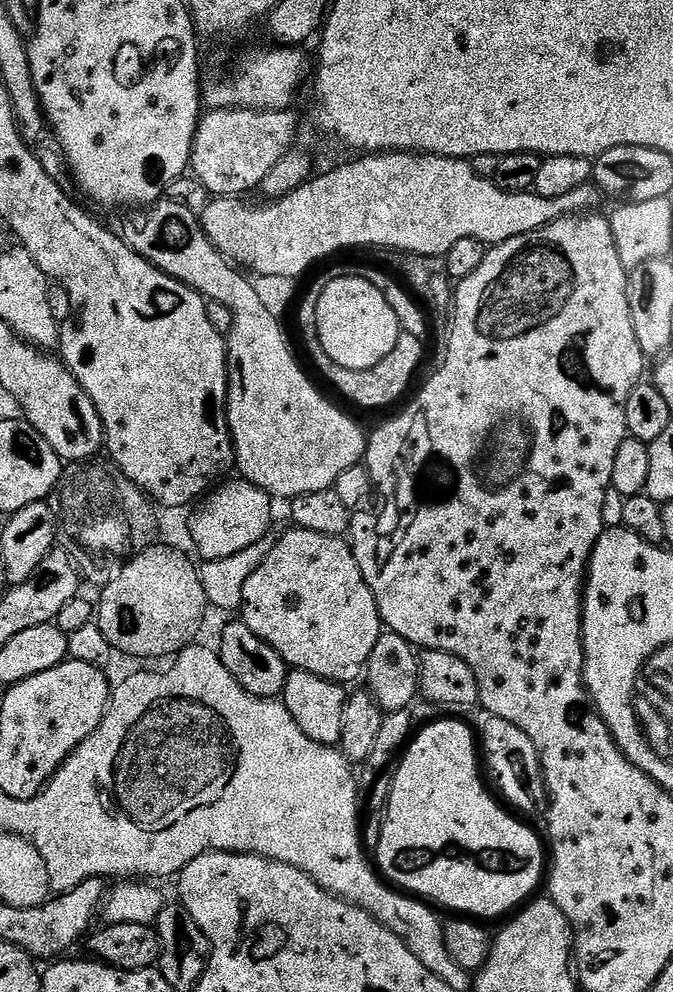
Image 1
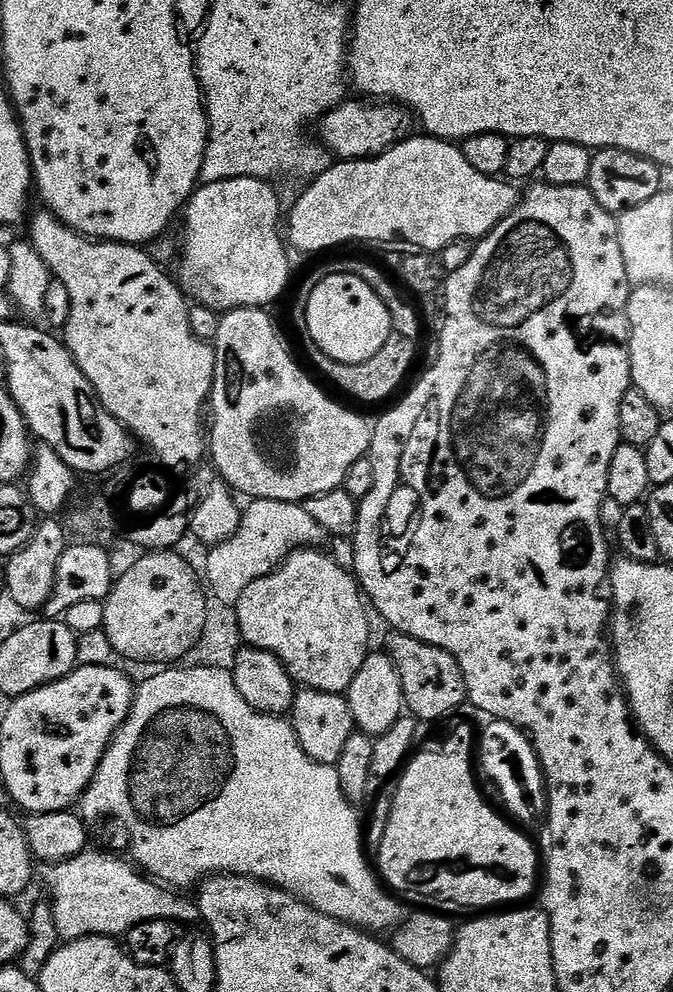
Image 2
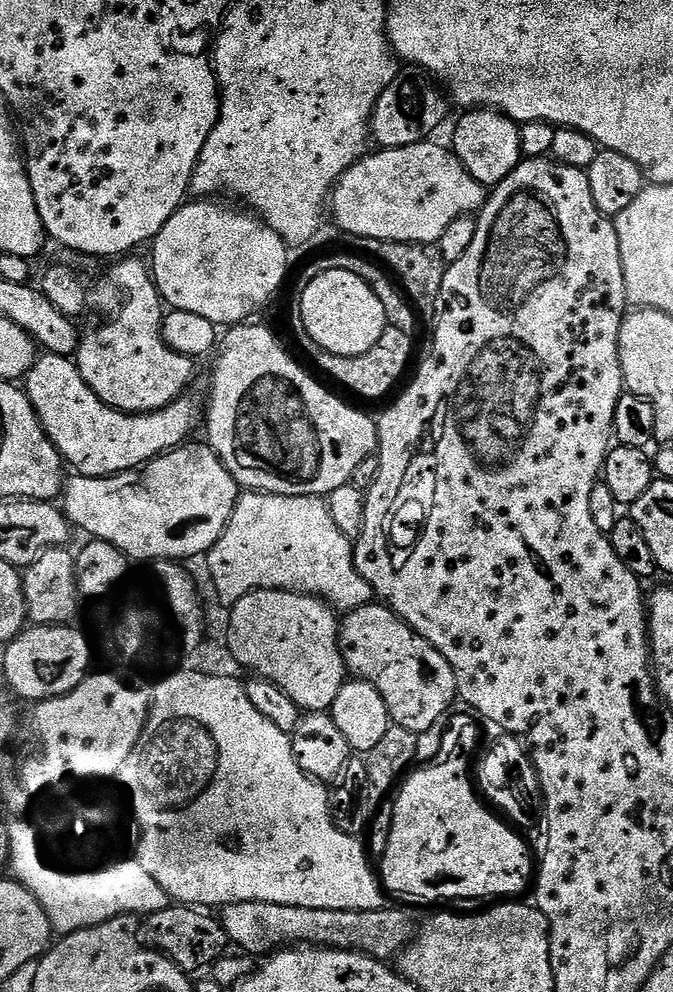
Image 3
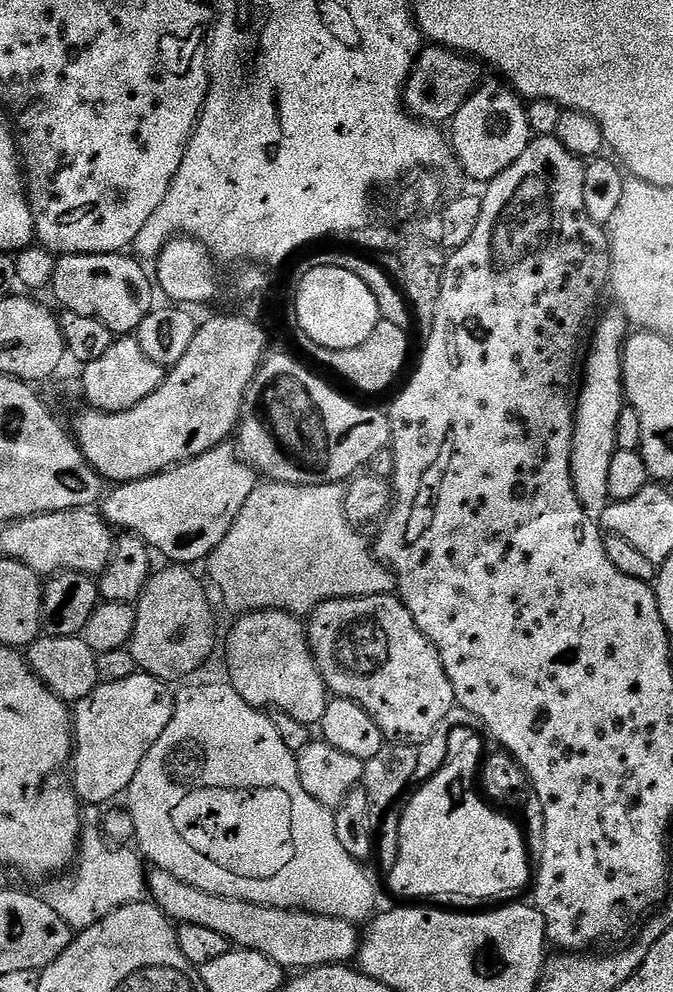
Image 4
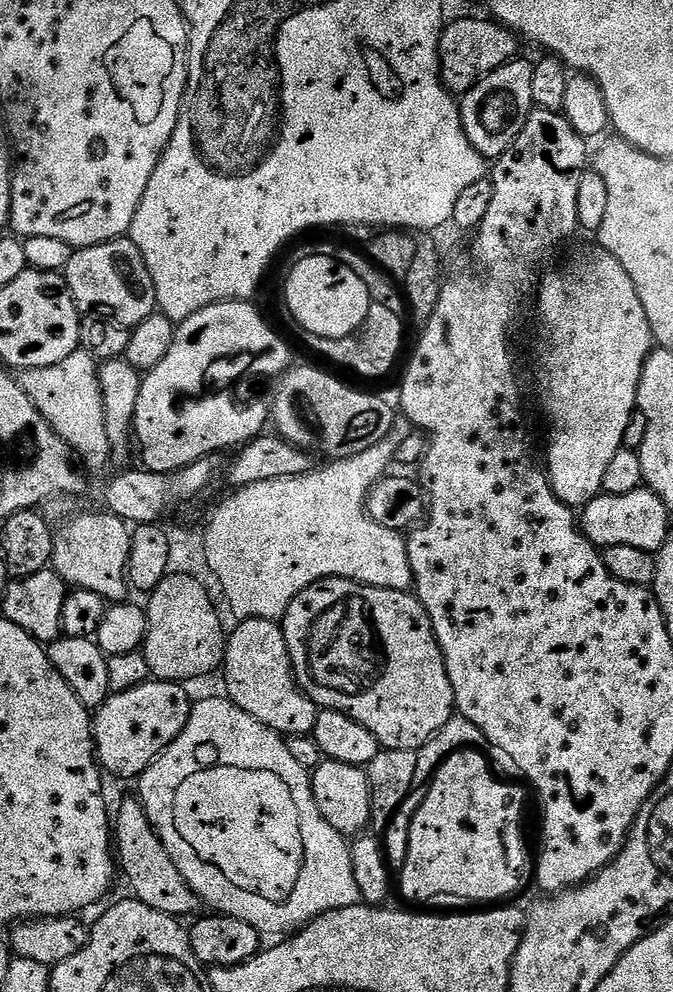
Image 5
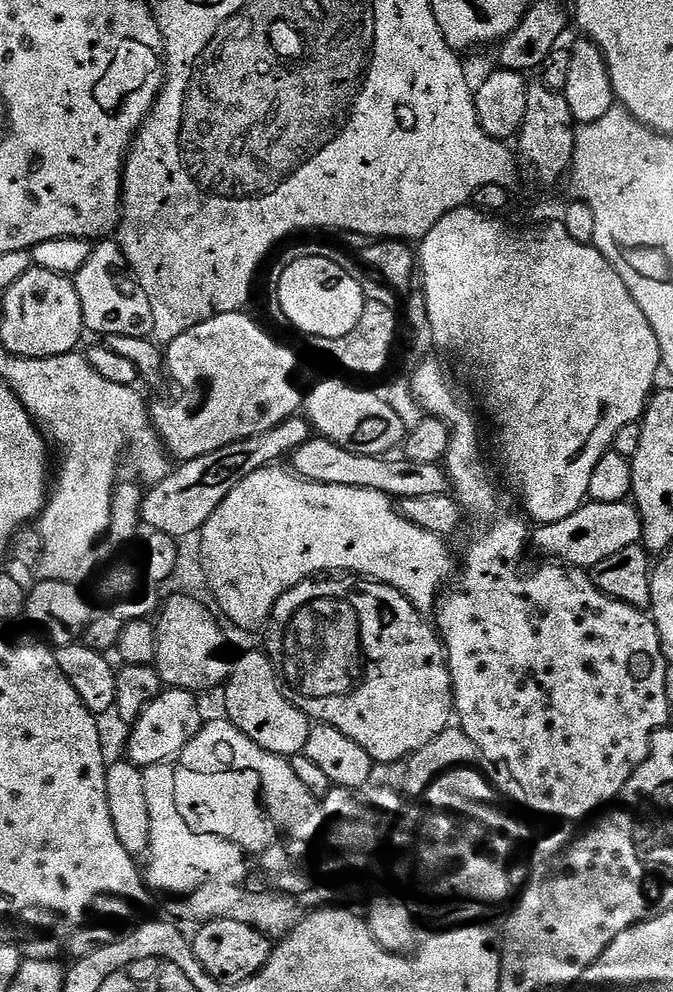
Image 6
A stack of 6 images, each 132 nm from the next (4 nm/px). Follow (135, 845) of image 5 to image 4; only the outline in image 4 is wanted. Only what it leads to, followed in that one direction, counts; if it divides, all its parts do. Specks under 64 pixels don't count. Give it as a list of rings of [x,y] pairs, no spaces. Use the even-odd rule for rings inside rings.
[[[152,868],[147,878],[147,895],[151,903],[162,909],[169,920],[177,925],[206,926],[206,930],[222,934],[235,947],[266,954],[266,958],[278,962],[285,970],[322,968],[329,964],[347,965],[357,959],[362,932],[353,921],[222,898],[218,894],[198,890],[161,868]]]

